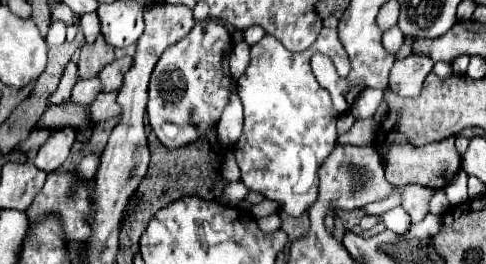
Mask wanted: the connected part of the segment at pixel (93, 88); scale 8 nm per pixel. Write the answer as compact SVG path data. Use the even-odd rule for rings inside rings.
M91 77L91 79L81 79L75 83L73 87L73 95L71 101L81 103L81 105L91 105L91 101L95 101L95 97L101 93L101 81L99 77Z

